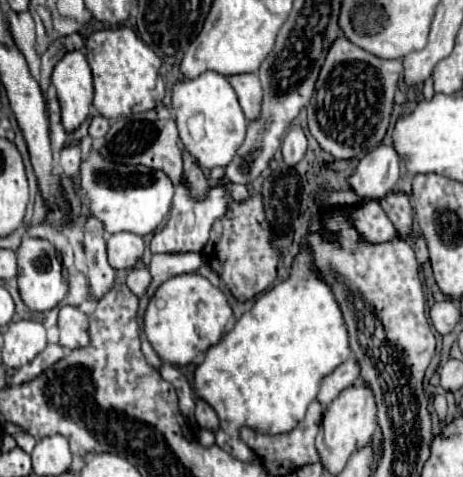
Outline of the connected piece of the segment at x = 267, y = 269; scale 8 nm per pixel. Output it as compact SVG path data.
M253 191L245 201L229 201L229 211L217 223L213 223L211 239L201 251L201 257L209 267L225 281L227 289L237 301L247 301L265 291L277 279L279 253L273 247L273 233L265 227L265 209L261 193Z

